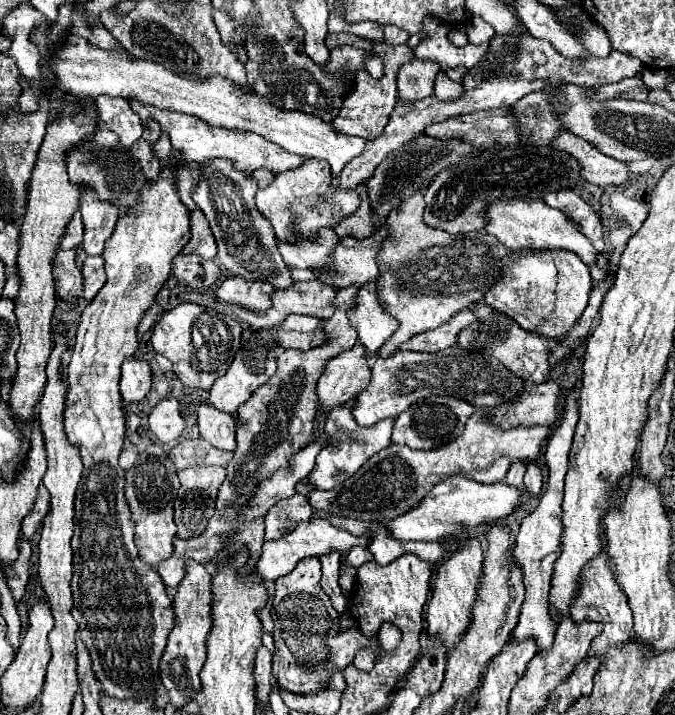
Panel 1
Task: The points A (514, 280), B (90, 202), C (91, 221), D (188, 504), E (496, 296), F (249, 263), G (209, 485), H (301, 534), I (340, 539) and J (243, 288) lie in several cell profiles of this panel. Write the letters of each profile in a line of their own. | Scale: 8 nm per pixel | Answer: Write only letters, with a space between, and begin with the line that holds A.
A E
B C
D G
F
H I
J

